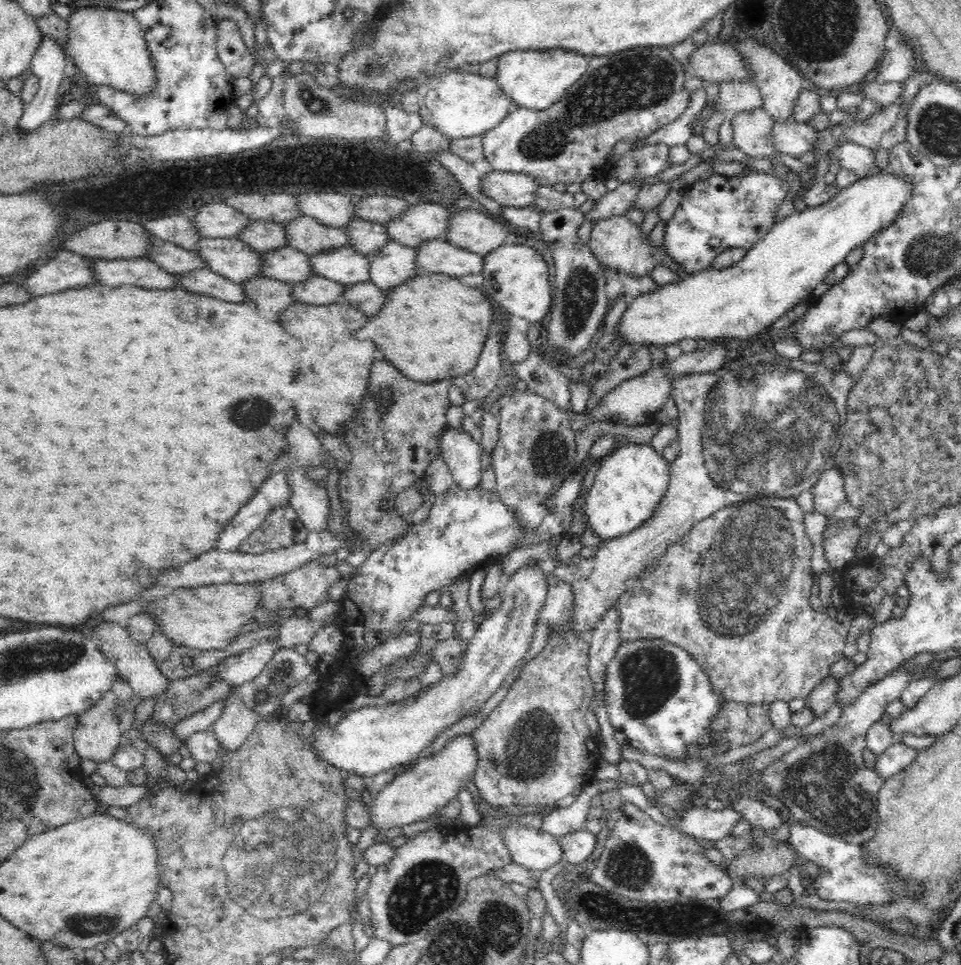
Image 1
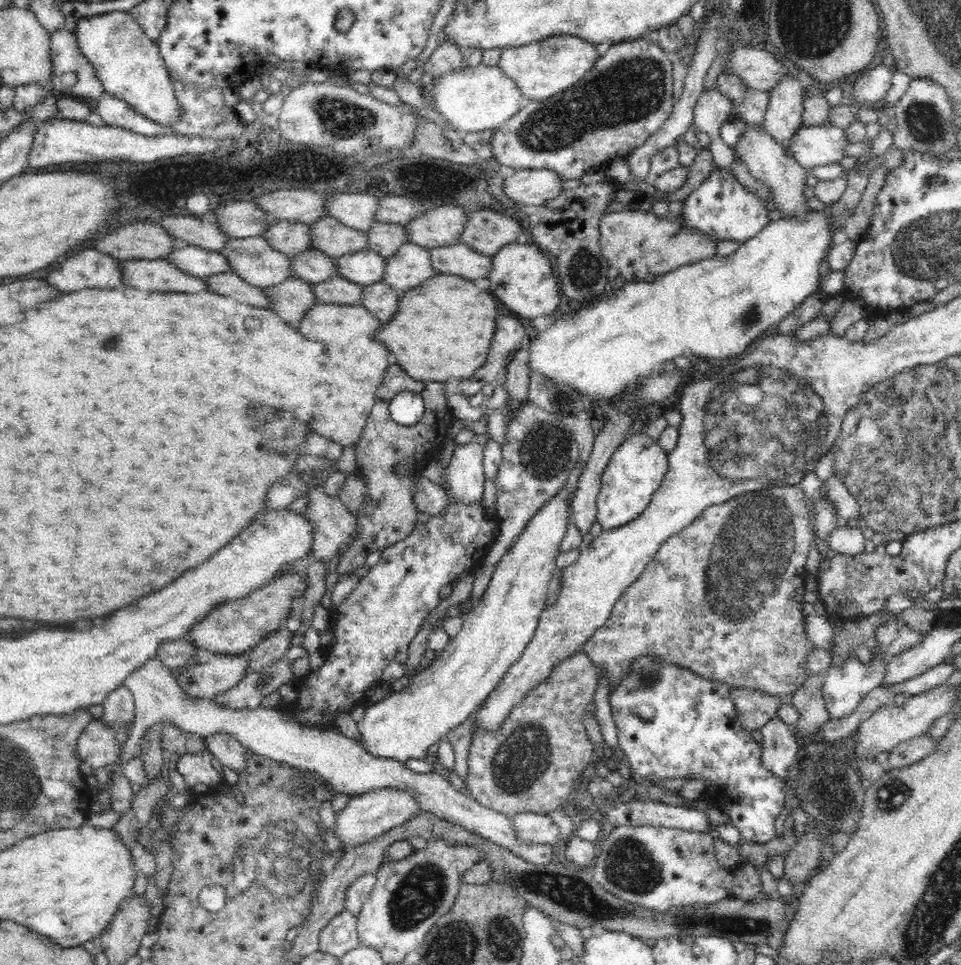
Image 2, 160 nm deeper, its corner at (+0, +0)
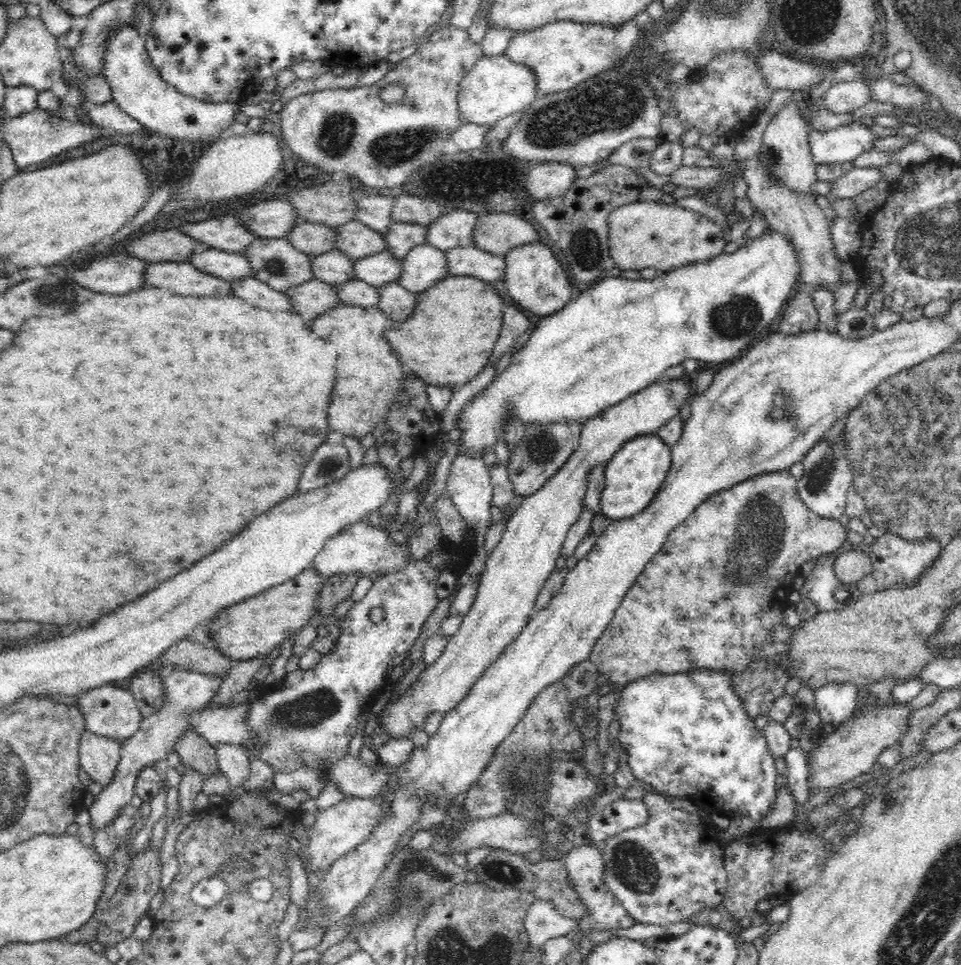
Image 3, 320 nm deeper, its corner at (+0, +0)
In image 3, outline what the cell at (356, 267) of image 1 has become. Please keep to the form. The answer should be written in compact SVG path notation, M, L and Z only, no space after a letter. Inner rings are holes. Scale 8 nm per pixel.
M388 250L356 259L354 269L358 280L364 280L375 287L392 281L397 282L403 274L402 259L398 260Z

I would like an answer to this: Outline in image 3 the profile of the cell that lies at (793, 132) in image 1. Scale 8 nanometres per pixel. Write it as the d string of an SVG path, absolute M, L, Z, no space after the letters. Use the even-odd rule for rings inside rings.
M860 120L852 121L847 126L842 126L830 131L819 132L816 130L810 130L809 144L811 147L811 154L813 160L818 166L835 166L838 167L840 164L845 162L854 161L864 152L870 152L874 146L874 142L879 137L875 136L875 133L870 126L861 124Z

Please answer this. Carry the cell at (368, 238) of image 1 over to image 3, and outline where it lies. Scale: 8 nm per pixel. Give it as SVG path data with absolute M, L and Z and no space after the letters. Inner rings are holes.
M392 223L390 230L386 232L386 243L395 257L404 258L412 248L426 244L426 232L428 227L416 223Z

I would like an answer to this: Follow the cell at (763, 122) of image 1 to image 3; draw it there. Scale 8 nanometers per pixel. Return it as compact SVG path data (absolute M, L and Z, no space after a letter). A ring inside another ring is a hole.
M758 156L749 158L742 172L748 184L748 200L756 207L768 222L769 230L783 234L795 250L800 264L800 283L802 289L812 293L816 289L828 289L834 292L844 281L841 281L842 261L834 253L830 221L826 211L816 204L814 195L800 195L788 191L780 181L774 181L764 173Z

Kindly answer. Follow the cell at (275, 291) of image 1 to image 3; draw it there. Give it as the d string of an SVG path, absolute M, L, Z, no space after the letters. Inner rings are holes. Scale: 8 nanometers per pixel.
M317 279L286 290L292 302L292 311L298 313L304 322L312 322L318 315L340 305L338 291L334 286Z

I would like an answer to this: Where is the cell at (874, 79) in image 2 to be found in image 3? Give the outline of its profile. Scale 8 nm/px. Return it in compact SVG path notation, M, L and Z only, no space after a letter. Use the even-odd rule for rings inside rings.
M842 81L831 84L821 98L821 106L828 112L854 112L871 100L871 87L867 81Z

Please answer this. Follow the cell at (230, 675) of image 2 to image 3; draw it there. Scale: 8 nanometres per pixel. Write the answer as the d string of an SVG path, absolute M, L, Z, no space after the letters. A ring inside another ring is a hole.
M174 669L168 678L162 680L164 695L160 710L153 712L145 719L143 718L140 728L126 739L124 746L121 746L121 760L118 763L112 782L103 787L94 802L88 805L89 823L97 831L100 828L106 828L120 814L120 808L130 804L135 793L138 772L142 768L153 767L159 761L166 761L168 755L175 751L176 742L184 734L184 731L188 729L190 716L204 711L204 708L209 704L209 700L218 692L222 682L226 680L226 676L228 674L222 677L210 677L198 672Z

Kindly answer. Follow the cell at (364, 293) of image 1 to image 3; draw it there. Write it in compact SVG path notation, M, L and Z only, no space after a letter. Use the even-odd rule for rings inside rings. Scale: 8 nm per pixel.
M388 282L379 287L380 300L378 308L393 318L397 323L403 323L414 314L417 294L410 292L398 282Z

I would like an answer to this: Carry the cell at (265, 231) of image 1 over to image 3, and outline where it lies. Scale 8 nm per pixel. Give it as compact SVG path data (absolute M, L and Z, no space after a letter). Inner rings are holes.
M299 221L286 236L300 252L311 257L336 250L338 233L336 228L315 222Z

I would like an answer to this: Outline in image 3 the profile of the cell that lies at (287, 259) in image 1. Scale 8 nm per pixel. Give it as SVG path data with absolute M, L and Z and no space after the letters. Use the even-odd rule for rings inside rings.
M338 249L314 256L312 257L314 277L333 286L357 279L354 262Z

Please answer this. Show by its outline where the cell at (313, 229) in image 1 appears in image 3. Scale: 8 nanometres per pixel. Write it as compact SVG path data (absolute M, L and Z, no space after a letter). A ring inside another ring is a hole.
M351 220L336 227L337 248L352 260L378 254L388 248L384 234L356 221Z

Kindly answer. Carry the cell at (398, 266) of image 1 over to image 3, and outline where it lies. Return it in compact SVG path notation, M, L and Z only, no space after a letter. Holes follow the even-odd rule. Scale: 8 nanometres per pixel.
M428 243L412 248L404 258L402 258L403 274L398 283L404 285L406 290L416 293L423 293L432 288L436 282L442 281L448 276L446 253L440 249L430 246Z

